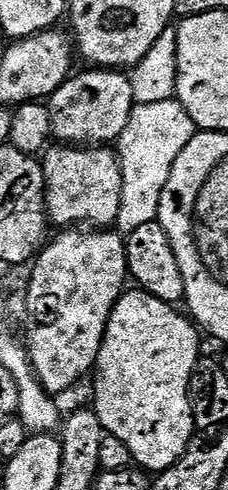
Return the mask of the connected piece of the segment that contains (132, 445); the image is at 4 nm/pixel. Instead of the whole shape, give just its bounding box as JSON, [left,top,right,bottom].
[94,289,202,473]

